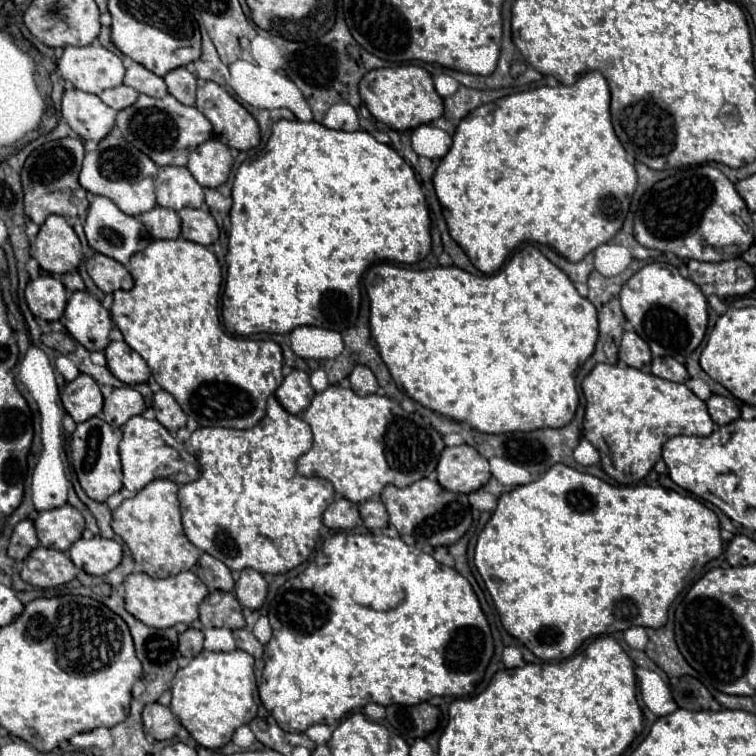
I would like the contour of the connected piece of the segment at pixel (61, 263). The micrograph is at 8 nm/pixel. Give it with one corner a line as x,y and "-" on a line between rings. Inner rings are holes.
61,215
47,217
33,243
31,255
37,259
41,269
53,275
73,271
83,259
79,237

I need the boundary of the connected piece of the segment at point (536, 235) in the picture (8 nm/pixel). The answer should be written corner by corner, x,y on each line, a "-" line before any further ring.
589,71
581,75
573,85
559,85
559,87
539,87
523,93
515,93
497,101
491,101
487,105
481,105
479,109
473,109
463,121
457,125
457,131
453,135
453,145
449,153
441,159
439,167
435,169
433,175
433,187
437,193
437,199
443,207
443,217
449,227
451,237
463,247
471,263
481,271
481,273
495,273
501,269
505,259
511,255
515,247
522,243
541,243
553,247
557,253
561,253
569,261
581,261
587,253
591,253
595,247
607,243
613,239
613,235
621,229
625,215
629,211
629,203
633,197
633,191
637,187
637,173
635,167
627,161
625,149
621,141
617,139
611,117
609,117
609,85
605,77
599,71

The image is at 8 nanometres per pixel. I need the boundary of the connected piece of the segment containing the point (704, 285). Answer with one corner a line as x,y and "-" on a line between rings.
741,257
721,261
721,263
701,263
689,261
689,277
703,295
717,295
721,299
747,295
755,289
755,277
751,265
747,265

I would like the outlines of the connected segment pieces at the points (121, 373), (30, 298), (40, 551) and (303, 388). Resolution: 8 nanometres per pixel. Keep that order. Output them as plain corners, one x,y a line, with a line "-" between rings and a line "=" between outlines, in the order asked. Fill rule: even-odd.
125,341
109,343
103,353
107,357
109,371
125,385
145,383
151,377
151,369
143,361
143,357
135,353
=
41,275
27,283
25,299
35,317
41,317
45,321
57,321
63,317
67,291
63,283
53,275
=
37,547
19,565
21,579
35,587
57,587
77,577
77,567
57,549
=
293,369
283,379
279,389
275,391
277,401
293,415
303,413
307,409
307,405
311,403
313,395
315,395
315,391
309,385
309,375
305,371
299,371
299,369

